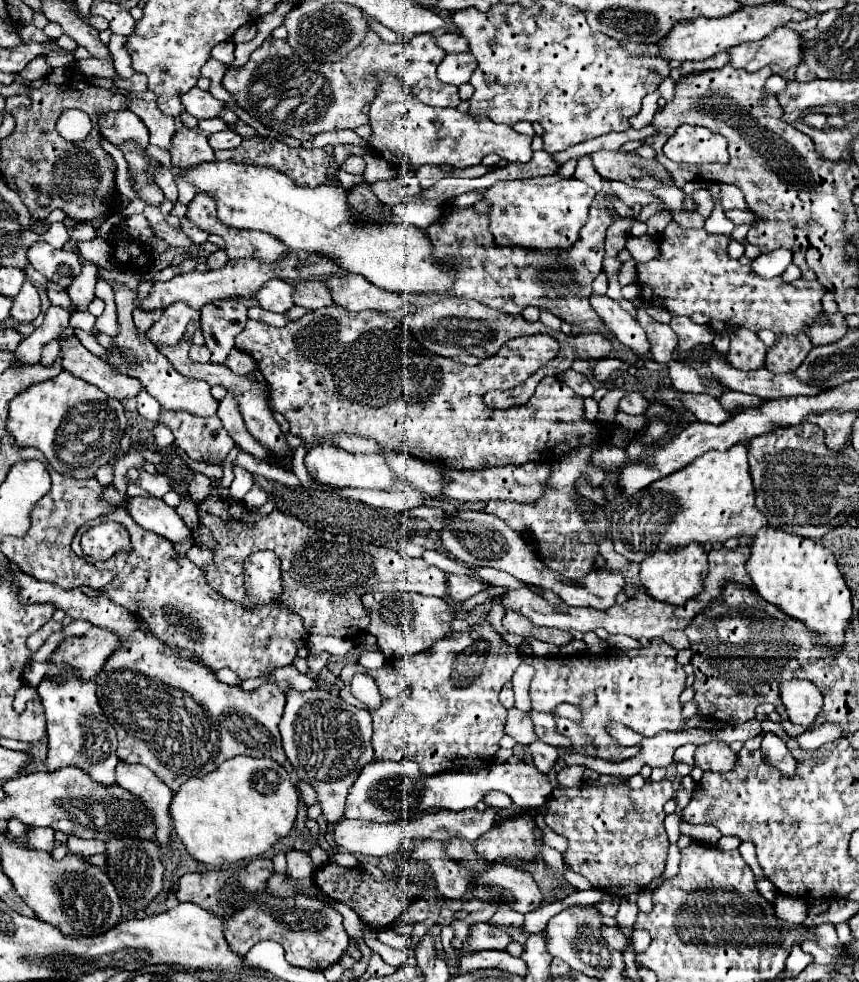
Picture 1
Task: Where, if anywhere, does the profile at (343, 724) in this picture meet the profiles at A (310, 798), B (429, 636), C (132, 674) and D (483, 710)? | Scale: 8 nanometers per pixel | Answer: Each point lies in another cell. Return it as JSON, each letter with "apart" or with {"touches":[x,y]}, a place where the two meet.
{"A":{"touches":[312,787]},"B":"apart","C":{"touches":[279,727]},"D":{"touches":[372,734]}}

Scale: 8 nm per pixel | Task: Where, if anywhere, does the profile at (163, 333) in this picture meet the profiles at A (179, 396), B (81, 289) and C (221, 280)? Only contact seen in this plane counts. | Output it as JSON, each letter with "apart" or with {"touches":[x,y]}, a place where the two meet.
{"A":{"touches":[152,342]},"B":"apart","C":{"touches":[184,303]}}

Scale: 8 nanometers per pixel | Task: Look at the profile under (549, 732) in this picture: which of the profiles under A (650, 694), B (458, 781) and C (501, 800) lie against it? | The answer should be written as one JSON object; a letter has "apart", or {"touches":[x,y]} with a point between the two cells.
{"A":{"touches":[562,734]},"B":"apart","C":"apart"}

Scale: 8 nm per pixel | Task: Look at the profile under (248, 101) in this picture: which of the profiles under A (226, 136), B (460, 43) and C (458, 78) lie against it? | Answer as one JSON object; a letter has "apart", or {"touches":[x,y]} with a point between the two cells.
{"A":"apart","B":{"touches":[437,45]},"C":{"touches":[439,78]}}

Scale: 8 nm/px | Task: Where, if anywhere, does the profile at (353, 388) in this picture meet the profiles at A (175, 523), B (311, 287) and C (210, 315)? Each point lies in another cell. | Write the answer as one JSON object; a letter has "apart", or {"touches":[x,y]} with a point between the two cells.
{"A":"apart","B":{"touches":[321,307]},"C":{"touches":[240,332]}}

